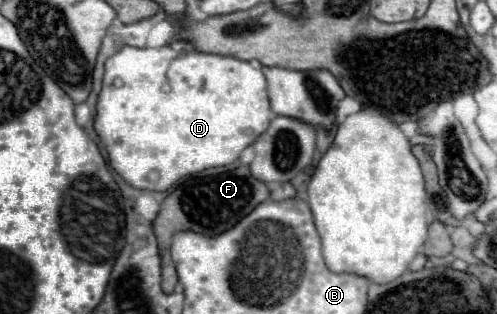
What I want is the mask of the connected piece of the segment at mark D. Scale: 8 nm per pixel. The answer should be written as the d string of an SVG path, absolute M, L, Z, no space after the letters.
M124 46L106 60L102 90L96 102L94 130L104 146L120 144L122 148L106 148L110 166L138 190L166 192L182 176L202 172L214 166L232 164L240 152L250 146L270 124L272 110L266 80L260 68L244 60L178 52L172 48L136 48Z

